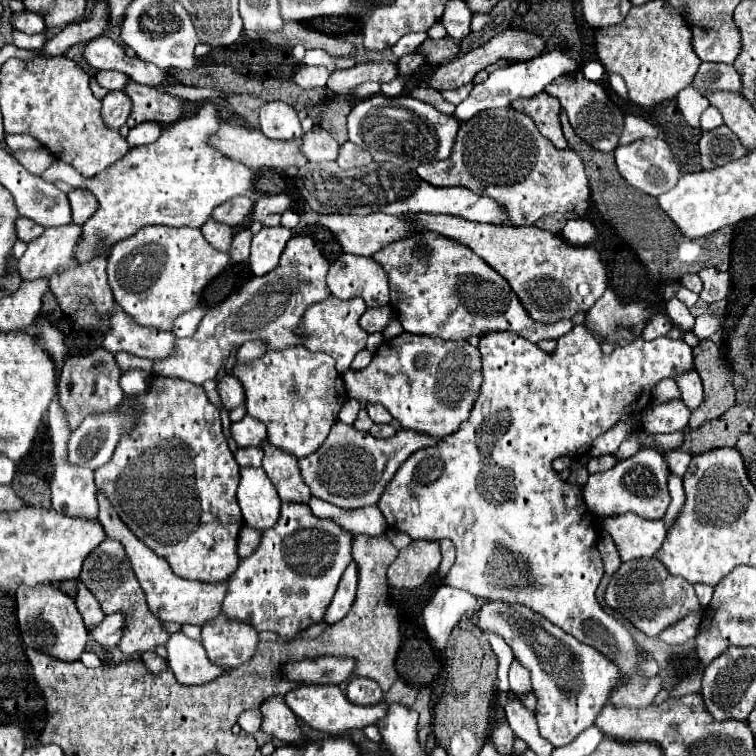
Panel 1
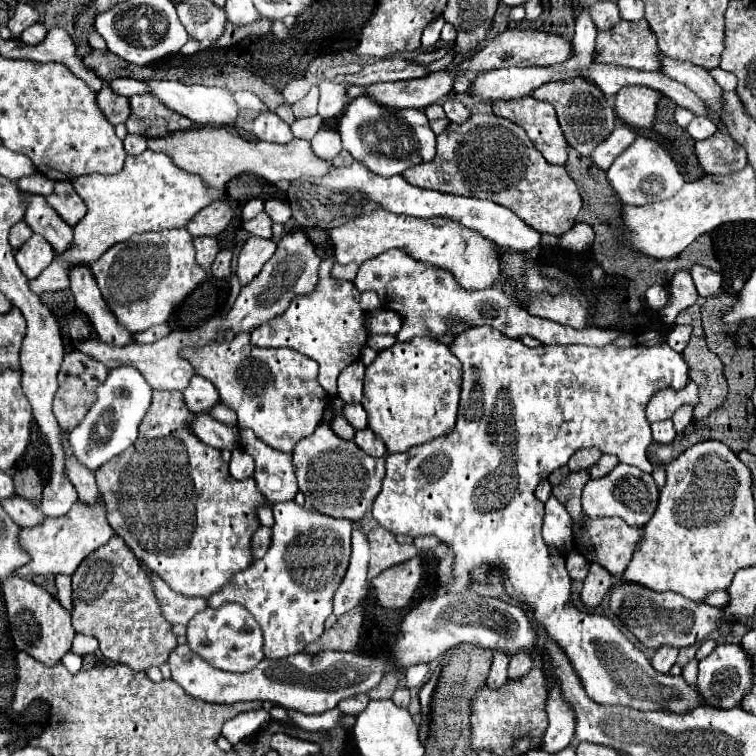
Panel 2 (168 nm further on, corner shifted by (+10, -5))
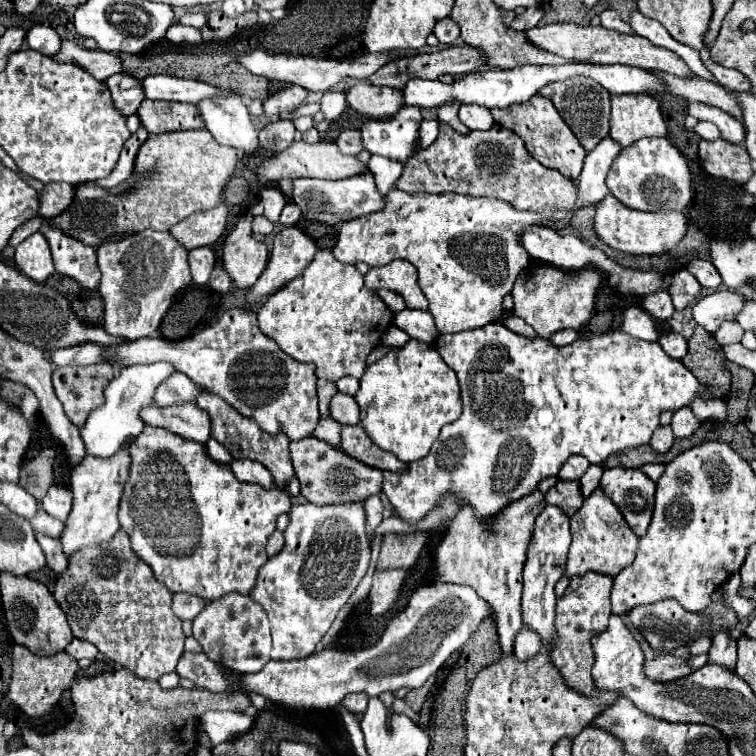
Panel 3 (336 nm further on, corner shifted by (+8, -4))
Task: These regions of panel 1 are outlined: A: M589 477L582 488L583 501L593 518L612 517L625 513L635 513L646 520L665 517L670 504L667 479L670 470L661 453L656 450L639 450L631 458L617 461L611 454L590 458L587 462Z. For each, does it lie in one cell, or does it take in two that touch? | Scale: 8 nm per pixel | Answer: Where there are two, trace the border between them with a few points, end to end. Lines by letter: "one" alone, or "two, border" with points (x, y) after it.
A: two, border (617, 463), (608, 469), (590, 475)

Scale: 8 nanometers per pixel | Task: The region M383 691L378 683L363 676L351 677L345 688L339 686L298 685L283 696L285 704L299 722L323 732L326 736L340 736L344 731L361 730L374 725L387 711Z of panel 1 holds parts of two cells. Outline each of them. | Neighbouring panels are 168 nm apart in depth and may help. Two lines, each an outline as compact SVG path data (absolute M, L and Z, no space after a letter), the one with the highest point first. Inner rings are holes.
M353 675L345 687L345 693L347 699L358 706L374 706L384 701L379 684L363 676Z
M298 685L283 696L285 704L299 722L323 732L326 736L340 736L344 731L361 730L374 725L387 711L384 701L374 706L358 706L347 699L345 688L339 686Z

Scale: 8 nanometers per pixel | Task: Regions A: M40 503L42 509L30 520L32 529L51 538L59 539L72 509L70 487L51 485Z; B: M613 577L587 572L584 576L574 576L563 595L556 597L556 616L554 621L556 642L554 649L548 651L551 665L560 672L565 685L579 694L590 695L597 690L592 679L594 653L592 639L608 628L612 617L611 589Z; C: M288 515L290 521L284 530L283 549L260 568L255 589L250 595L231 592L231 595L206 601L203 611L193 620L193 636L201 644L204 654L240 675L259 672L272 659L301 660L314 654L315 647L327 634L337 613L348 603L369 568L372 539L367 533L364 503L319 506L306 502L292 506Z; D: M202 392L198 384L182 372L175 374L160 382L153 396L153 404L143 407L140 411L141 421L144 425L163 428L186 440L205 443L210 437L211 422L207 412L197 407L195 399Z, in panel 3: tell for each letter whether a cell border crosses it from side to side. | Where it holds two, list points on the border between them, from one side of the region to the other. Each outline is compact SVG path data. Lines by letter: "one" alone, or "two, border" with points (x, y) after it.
A: two, border (41, 509), (53, 517), (64, 522)
B: one
C: two, border (250, 594), (263, 609), (268, 619), (271, 636), (269, 654), (272, 658)
D: two, border (194, 402), (187, 401), (165, 406), (153, 403)

